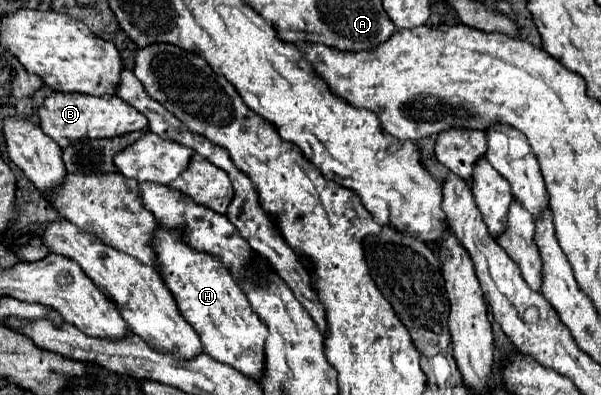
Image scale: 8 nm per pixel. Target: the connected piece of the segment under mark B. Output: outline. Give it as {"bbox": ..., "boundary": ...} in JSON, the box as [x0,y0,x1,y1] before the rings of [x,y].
{"bbox":[38,92,148,148],"boundary":[[[52,92],[38,110],[40,128],[62,148],[80,140],[116,138],[136,130],[148,130],[148,120],[134,106],[126,104],[118,96],[82,96],[68,92]]]}

